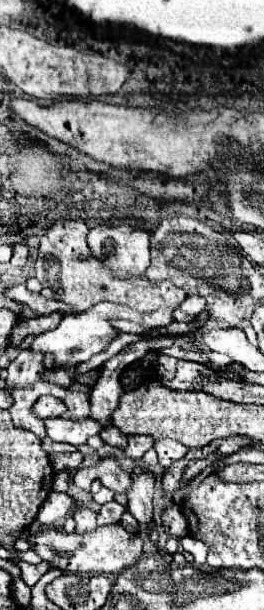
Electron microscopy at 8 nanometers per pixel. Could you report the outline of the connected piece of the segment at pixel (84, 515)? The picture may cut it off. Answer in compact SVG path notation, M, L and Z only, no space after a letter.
M76 507L72 517L76 521L76 533L92 533L96 529L96 513L92 509Z

